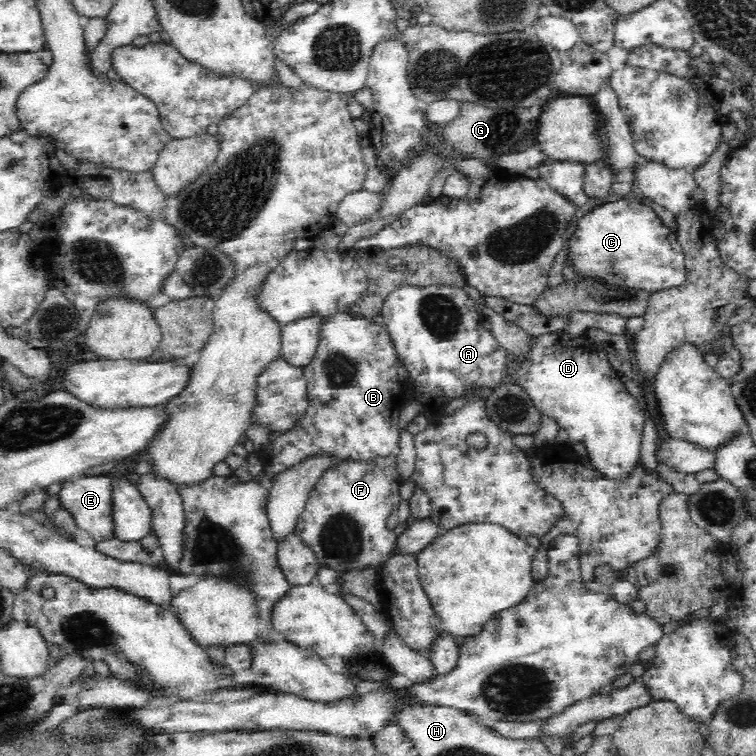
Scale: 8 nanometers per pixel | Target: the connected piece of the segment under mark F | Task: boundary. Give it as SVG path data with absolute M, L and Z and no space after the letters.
M396 455L373 456L369 459L340 459L324 472L310 494L304 510L293 529L317 557L318 563L336 571L374 565L379 567L394 548L396 538L393 532L388 531L386 522L388 516L401 503L401 485L399 481L399 464Z

